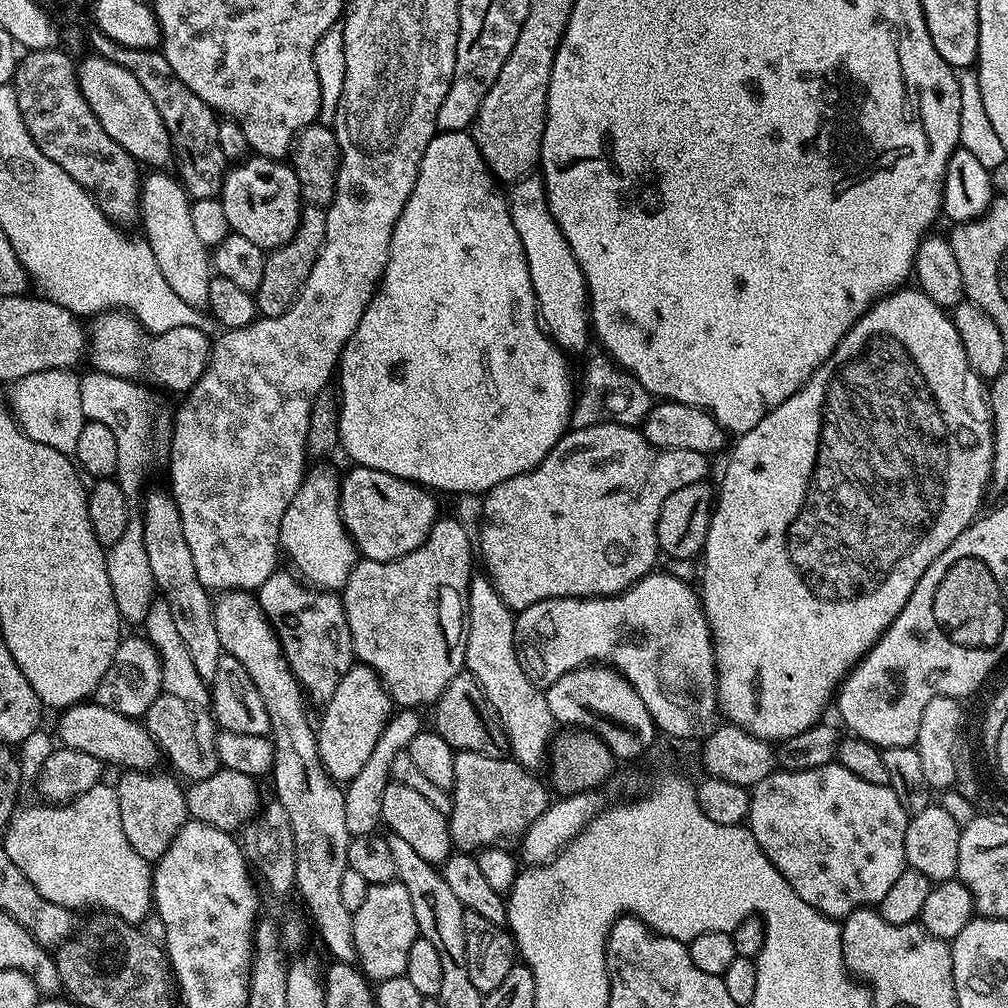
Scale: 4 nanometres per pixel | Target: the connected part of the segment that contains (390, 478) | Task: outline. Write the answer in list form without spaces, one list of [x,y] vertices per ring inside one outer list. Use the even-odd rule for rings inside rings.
[[[349,467],[348,473],[343,473],[340,482],[340,517],[348,537],[356,544],[356,551],[365,560],[397,560],[422,546],[422,542],[436,525],[437,497],[429,489],[411,481],[398,478],[394,474],[386,474],[373,468]]]

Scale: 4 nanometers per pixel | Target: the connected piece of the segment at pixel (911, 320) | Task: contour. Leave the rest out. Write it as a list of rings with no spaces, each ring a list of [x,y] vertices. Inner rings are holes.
[[[905,286],[881,296],[871,308],[866,310],[866,314],[862,314],[862,318],[858,318],[858,322],[854,322],[854,326],[844,335],[842,342],[838,342],[838,346],[832,351],[830,358],[826,358],[826,362],[822,362],[819,370],[793,396],[786,398],[786,402],[779,404],[774,411],[768,412],[766,418],[762,418],[762,422],[758,422],[758,426],[743,433],[737,440],[740,441],[732,448],[732,457],[729,458],[728,465],[724,468],[724,481],[720,484],[720,492],[718,488],[718,495],[715,497],[714,507],[711,511],[708,535],[705,538],[702,551],[704,585],[699,585],[698,591],[702,597],[704,613],[708,619],[708,628],[712,631],[712,649],[716,651],[716,698],[723,719],[727,723],[736,724],[742,730],[754,734],[759,740],[779,742],[794,738],[794,734],[802,734],[802,730],[816,725],[823,717],[820,715],[823,714],[824,707],[827,704],[829,707],[834,693],[839,689],[841,680],[875,646],[881,634],[894,622],[894,618],[898,618],[898,614],[906,606],[914,586],[920,581],[925,570],[934,562],[934,558],[938,558],[938,554],[942,554],[942,550],[946,550],[946,546],[950,546],[950,542],[954,542],[954,538],[958,538],[958,534],[962,534],[962,530],[966,530],[971,526],[973,520],[981,515],[982,509],[980,507],[984,504],[984,491],[989,491],[992,479],[992,455],[994,454],[992,405],[989,393],[986,391],[985,381],[981,380],[980,375],[972,369],[966,358],[966,350],[962,350],[962,338],[958,338],[958,330],[954,326],[951,315],[936,305],[919,287]]]

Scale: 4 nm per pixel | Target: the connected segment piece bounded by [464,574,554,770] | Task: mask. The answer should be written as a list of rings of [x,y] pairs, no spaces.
[[[476,574],[468,582],[468,633],[466,634],[466,654],[464,666],[480,684],[480,690],[485,701],[496,707],[500,715],[500,724],[508,735],[508,744],[512,747],[511,759],[517,760],[524,768],[536,770],[540,763],[545,763],[554,739],[554,721],[550,714],[550,706],[546,706],[545,689],[539,688],[536,681],[528,675],[520,656],[516,653],[516,616],[513,609],[502,602],[502,598],[494,590],[492,581],[487,575]]]

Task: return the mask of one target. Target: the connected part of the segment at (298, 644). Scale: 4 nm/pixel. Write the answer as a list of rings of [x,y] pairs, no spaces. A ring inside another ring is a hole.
[[[277,570],[262,582],[258,590],[258,599],[266,618],[272,623],[276,636],[288,660],[290,670],[295,674],[296,681],[309,697],[319,702],[327,702],[334,694],[338,682],[348,673],[354,663],[350,626],[346,622],[346,610],[343,599],[332,590],[309,590],[291,571]]]

